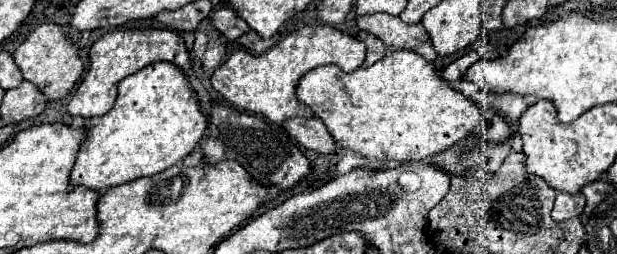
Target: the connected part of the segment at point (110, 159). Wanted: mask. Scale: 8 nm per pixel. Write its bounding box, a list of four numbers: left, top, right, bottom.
[71,61,209,191]

